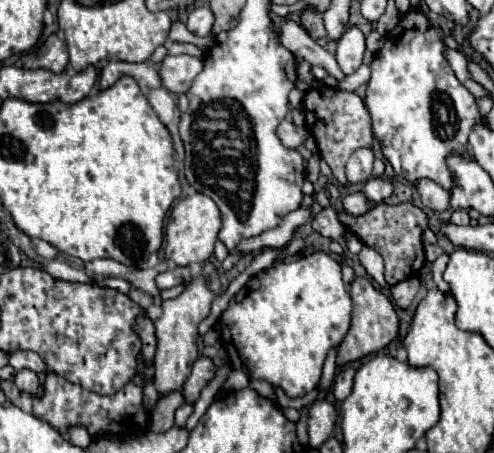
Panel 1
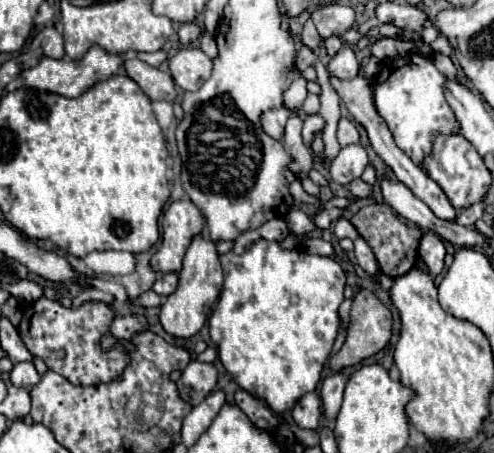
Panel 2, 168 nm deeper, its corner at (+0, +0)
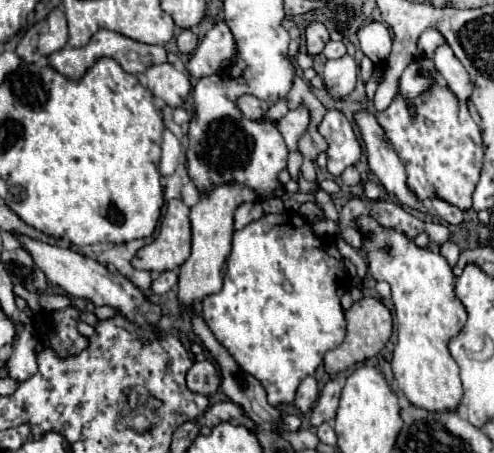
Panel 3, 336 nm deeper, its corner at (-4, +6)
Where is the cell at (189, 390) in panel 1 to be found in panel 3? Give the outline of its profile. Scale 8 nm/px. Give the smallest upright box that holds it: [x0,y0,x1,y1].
[186,360,220,396]

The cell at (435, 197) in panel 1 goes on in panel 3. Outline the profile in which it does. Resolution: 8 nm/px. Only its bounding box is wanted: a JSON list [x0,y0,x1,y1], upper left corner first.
[430,198,464,224]

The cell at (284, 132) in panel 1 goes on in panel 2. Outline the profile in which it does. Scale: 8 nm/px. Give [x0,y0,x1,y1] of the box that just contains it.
[262,110,290,140]

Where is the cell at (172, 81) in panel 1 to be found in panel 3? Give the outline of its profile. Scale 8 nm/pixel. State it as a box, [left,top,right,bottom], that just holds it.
[186,22,236,78]

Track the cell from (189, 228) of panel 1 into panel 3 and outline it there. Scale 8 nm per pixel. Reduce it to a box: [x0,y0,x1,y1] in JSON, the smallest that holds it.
[132,200,190,272]

